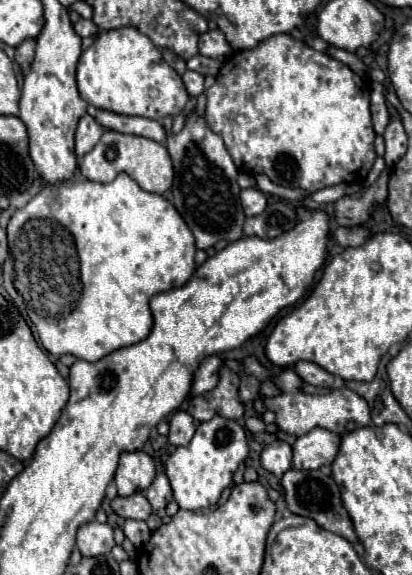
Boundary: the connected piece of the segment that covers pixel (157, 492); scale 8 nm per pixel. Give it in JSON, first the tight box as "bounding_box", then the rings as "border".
{"bounding_box":[144,473,172,511],"border":[[[164,473],[162,475],[156,475],[154,483],[144,491],[144,495],[150,501],[150,505],[152,505],[154,511],[164,509],[172,501],[172,489],[170,489],[168,477]]]}

